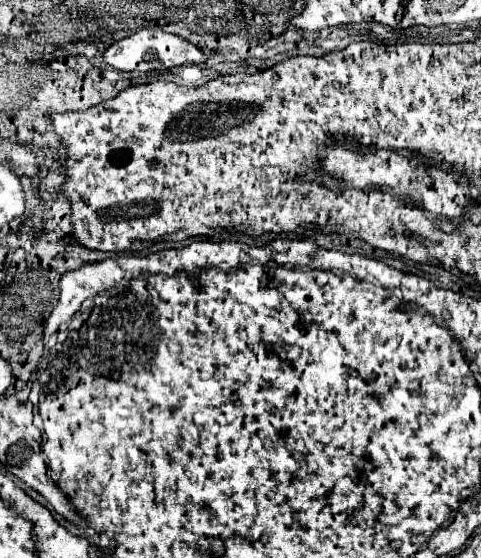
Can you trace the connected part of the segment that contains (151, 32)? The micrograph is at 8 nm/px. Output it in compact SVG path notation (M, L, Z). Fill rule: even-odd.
M142 29L126 39L120 39L116 43L112 43L106 53L104 59L120 69L120 71L138 71L138 73L146 73L146 71L156 71L156 69L170 69L176 65L186 65L186 63L204 63L206 55L200 47L196 47L194 43L178 37L178 35L170 35L164 33L160 29Z

